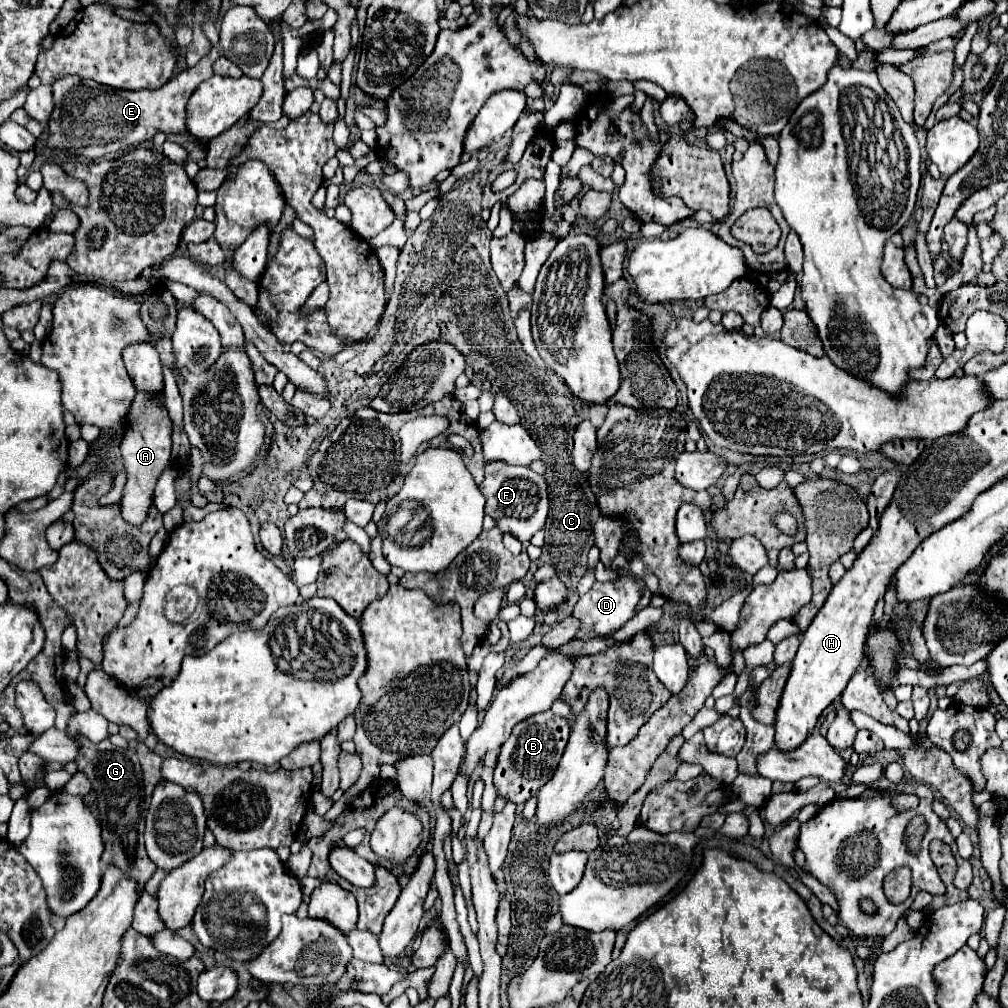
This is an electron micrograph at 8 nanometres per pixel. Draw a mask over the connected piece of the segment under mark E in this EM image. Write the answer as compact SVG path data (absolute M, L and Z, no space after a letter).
M212 47L212 51L206 57L202 57L194 67L180 71L160 89L114 89L96 83L94 79L80 79L78 75L66 75L56 79L56 83L52 83L54 111L48 119L48 147L62 149L70 157L98 161L102 157L118 155L120 151L130 151L132 147L148 143L148 135L150 139L154 139L158 133L164 133L166 137L184 135L192 143L208 149L208 141L188 135L186 103L190 95L196 91L196 87L214 75L212 63L218 57L218 49Z

